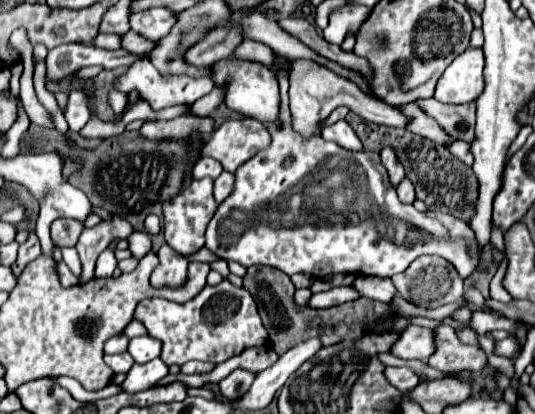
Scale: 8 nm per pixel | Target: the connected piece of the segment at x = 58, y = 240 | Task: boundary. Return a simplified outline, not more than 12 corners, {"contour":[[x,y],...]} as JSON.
{"contour":[[66,218],[54,220],[54,246],[74,246],[82,224]]}

